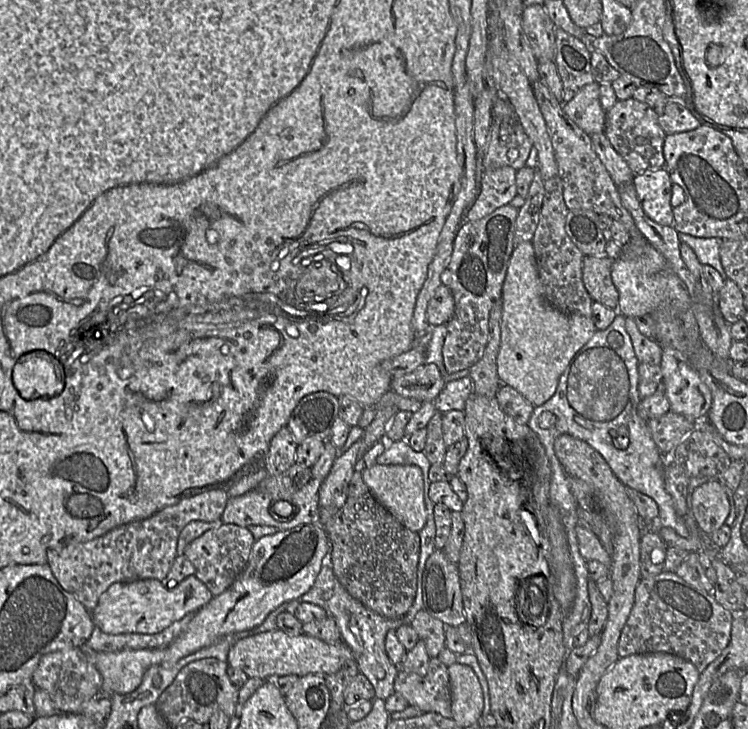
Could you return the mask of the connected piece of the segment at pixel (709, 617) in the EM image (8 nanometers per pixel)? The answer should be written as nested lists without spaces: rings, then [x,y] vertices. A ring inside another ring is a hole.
[[[662,572],[639,581],[635,590],[633,608],[619,637],[618,655],[624,658],[641,653],[670,653],[690,661],[699,673],[702,673],[728,645],[732,621],[732,612],[722,607],[708,592],[687,583],[675,572]]]

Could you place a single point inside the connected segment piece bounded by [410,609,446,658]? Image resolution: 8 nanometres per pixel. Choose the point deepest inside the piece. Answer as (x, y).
(431, 630)

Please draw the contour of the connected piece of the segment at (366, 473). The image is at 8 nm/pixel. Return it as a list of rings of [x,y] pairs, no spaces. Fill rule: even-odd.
[[[375,463],[362,471],[362,477],[375,499],[401,524],[415,532],[424,527],[428,514],[425,505],[425,478],[420,467]]]

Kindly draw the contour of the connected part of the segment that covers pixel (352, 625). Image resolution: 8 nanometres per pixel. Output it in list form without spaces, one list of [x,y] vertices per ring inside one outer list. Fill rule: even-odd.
[[[329,561],[322,565],[312,588],[299,598],[300,600],[290,601],[287,611],[294,613],[301,602],[313,603],[325,609],[336,621],[342,641],[352,650],[358,663],[359,673],[365,675],[373,685],[375,699],[381,699],[385,703],[388,697],[395,694],[394,682],[400,671],[400,666],[396,666],[389,659],[385,650],[385,638],[389,630],[396,630],[403,625],[402,621],[398,620],[403,620],[406,614],[398,619],[388,619],[366,608],[353,598],[339,582]]]

